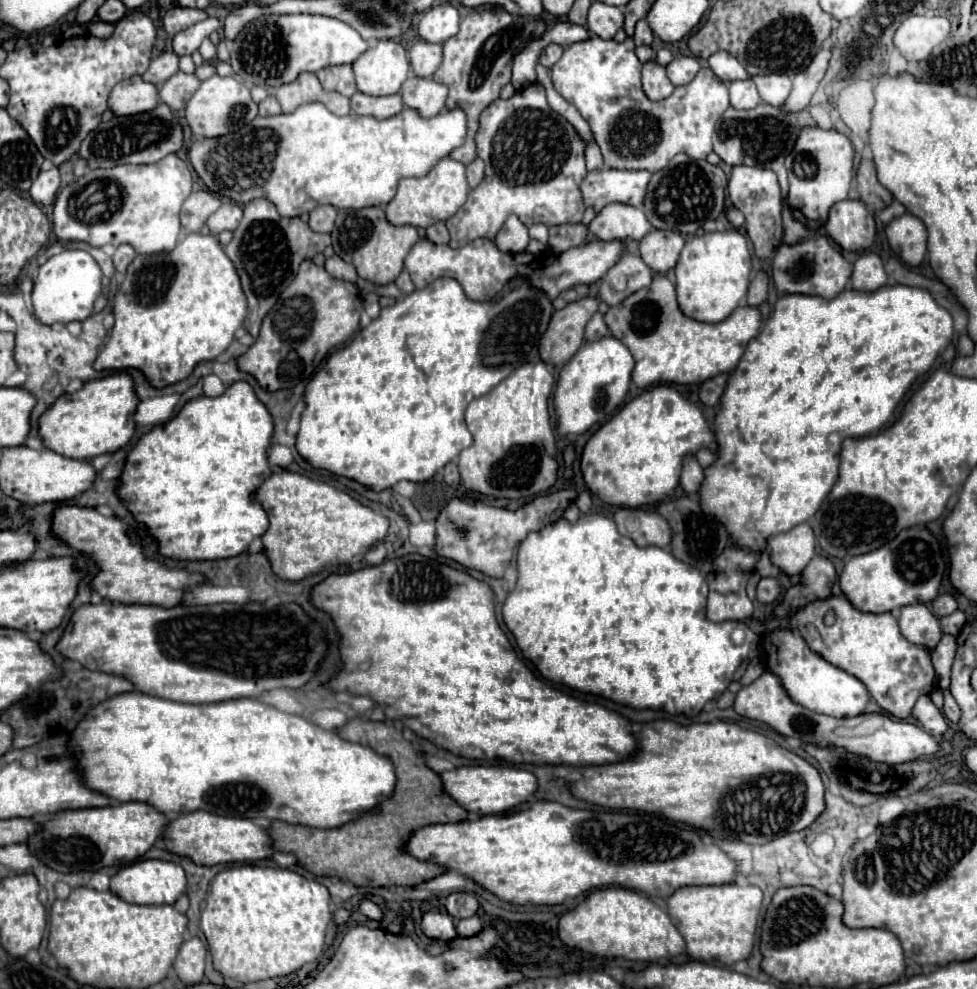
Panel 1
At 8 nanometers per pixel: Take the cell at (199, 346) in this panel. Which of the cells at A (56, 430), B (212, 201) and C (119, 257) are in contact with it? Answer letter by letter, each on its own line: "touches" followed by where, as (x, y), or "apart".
A: touches (114, 371)
B: touches (192, 232)
C: touches (130, 262)

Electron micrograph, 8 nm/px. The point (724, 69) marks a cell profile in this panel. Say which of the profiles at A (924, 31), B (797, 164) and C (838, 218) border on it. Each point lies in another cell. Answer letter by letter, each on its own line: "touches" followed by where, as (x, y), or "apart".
A: apart
B: apart
C: apart

